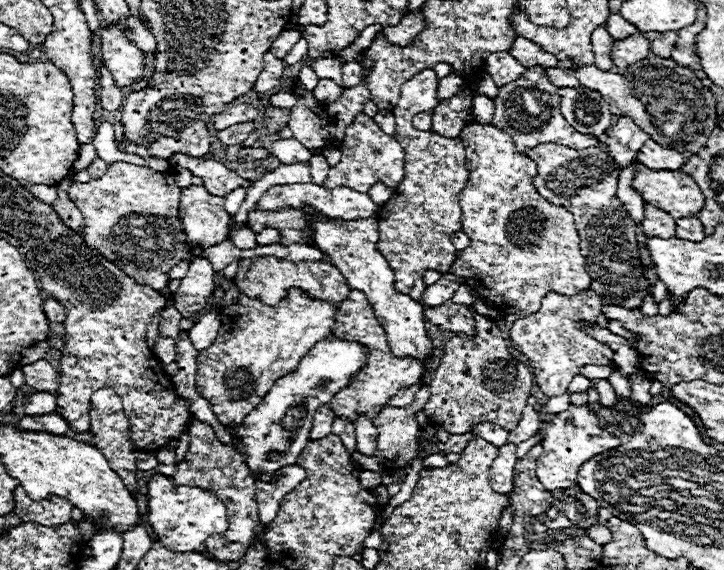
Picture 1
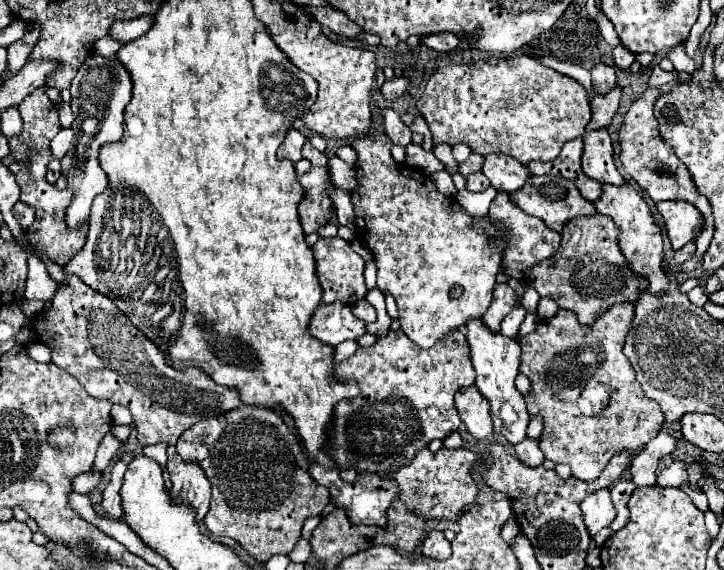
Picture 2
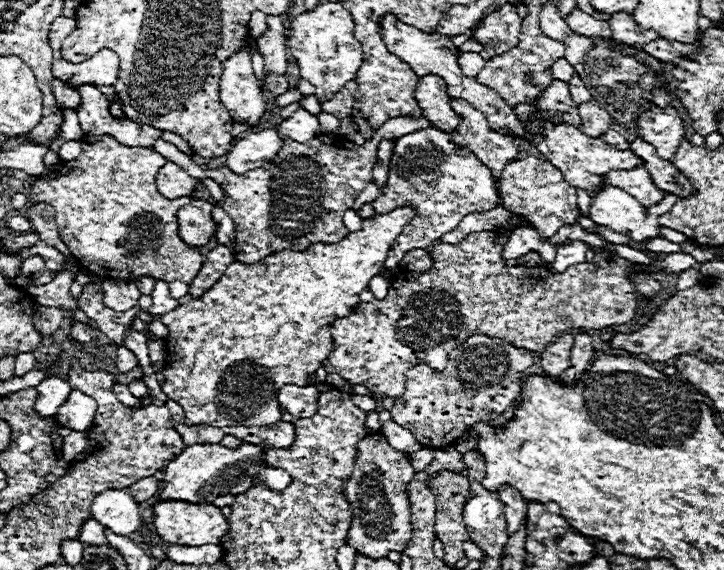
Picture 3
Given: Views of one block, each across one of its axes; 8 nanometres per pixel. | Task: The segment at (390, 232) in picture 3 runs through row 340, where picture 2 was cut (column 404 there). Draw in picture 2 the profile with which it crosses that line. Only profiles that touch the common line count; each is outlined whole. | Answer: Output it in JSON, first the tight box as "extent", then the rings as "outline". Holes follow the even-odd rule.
{"extent":[350,132,508,348],"outline":[[[368,132],[354,140],[352,148],[358,154],[358,186],[350,192],[356,212],[358,238],[362,238],[374,254],[378,266],[378,288],[388,290],[394,296],[402,330],[418,346],[430,348],[436,340],[440,340],[440,336],[446,336],[446,332],[462,328],[466,320],[484,316],[492,300],[496,276],[502,270],[502,252],[508,246],[508,232],[506,242],[490,242],[488,238],[492,238],[494,232],[504,232],[504,228],[488,214],[480,218],[468,216],[456,198],[444,196],[436,190],[430,176],[416,168],[396,164],[390,154],[392,140],[386,132]]]}

